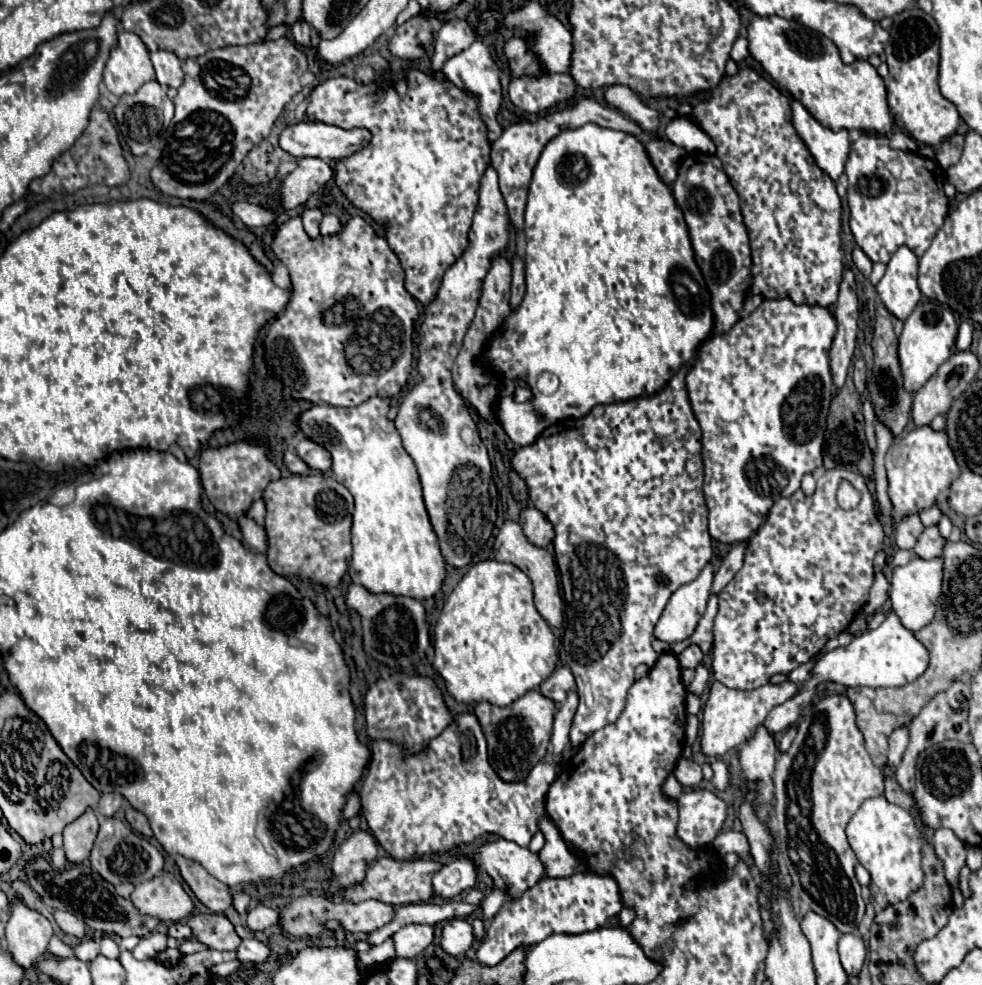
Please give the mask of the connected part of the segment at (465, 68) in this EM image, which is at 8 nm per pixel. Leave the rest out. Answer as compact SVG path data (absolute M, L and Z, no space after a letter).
M480 40L472 42L470 48L466 48L464 52L452 56L452 58L444 64L442 74L444 74L444 78L446 78L448 82L452 82L454 86L458 86L460 90L470 92L470 94L478 100L480 118L482 118L482 120L486 122L486 126L488 126L488 138L490 138L490 142L494 142L494 140L502 134L502 128L500 128L500 124L498 124L498 120L496 120L496 112L498 112L500 102L502 102L502 90L500 90L500 80L498 80L498 66L494 64L494 60L492 60L488 48L486 48Z

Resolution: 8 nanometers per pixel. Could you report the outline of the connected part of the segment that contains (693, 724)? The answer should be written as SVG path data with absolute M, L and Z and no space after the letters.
M688 714L686 716L686 744L692 746L694 740L696 740L696 736L698 736L698 718L692 716L692 714Z

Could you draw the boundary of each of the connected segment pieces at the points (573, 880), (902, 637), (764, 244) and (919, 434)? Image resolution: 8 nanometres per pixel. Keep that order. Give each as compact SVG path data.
M586 870L568 878L544 878L522 898L504 902L476 950L476 960L484 966L496 966L514 948L538 944L550 934L580 934L602 928L620 914L622 906L622 894L612 876Z
M890 612L886 614L884 622L876 628L876 630L868 630L860 636L856 636L848 646L836 648L828 654L824 654L824 660L820 660L820 664L816 664L816 672L812 672L812 680L808 680L806 690L798 692L792 700L776 706L764 720L764 726L772 732L784 732L786 728L790 728L792 724L796 724L796 720L800 718L800 712L804 706L808 706L818 692L824 690L826 682L838 682L842 686L870 686L870 688L900 688L906 686L910 682L914 682L916 678L920 678L924 674L924 670L928 668L930 662L930 654L926 650L926 646L914 636L914 632L910 632L908 628L902 626L900 618Z
M740 68L738 74L724 76L720 84L710 90L708 100L692 108L692 116L714 142L716 156L720 158L732 188L740 196L752 250L752 284L748 294L760 294L764 300L790 298L794 304L832 306L844 270L840 252L840 196L826 172L818 168L816 174L816 162L790 122L792 112L788 96L756 70Z
M930 426L914 428L886 452L886 472L888 472L888 494L894 506L894 518L906 516L908 512L920 512L930 508L942 490L948 490L950 484L960 476L960 466L954 458L954 452L948 442L946 430L932 430Z

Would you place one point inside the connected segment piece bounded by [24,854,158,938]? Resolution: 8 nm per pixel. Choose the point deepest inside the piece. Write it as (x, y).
(79, 889)

